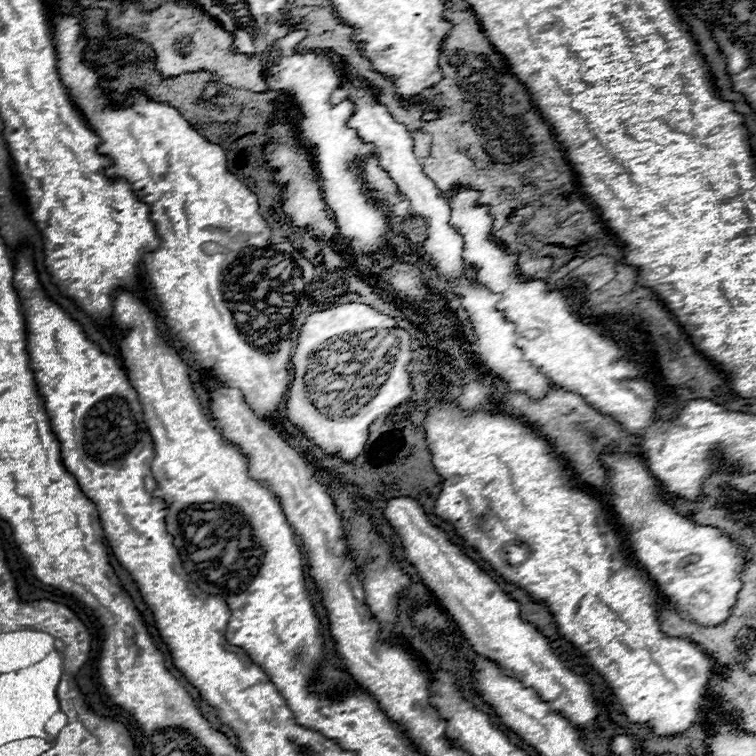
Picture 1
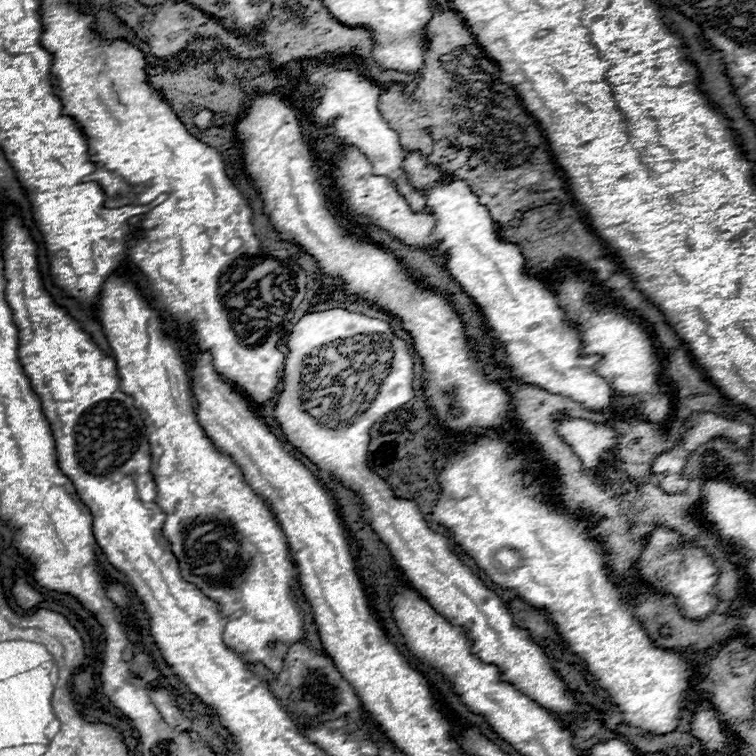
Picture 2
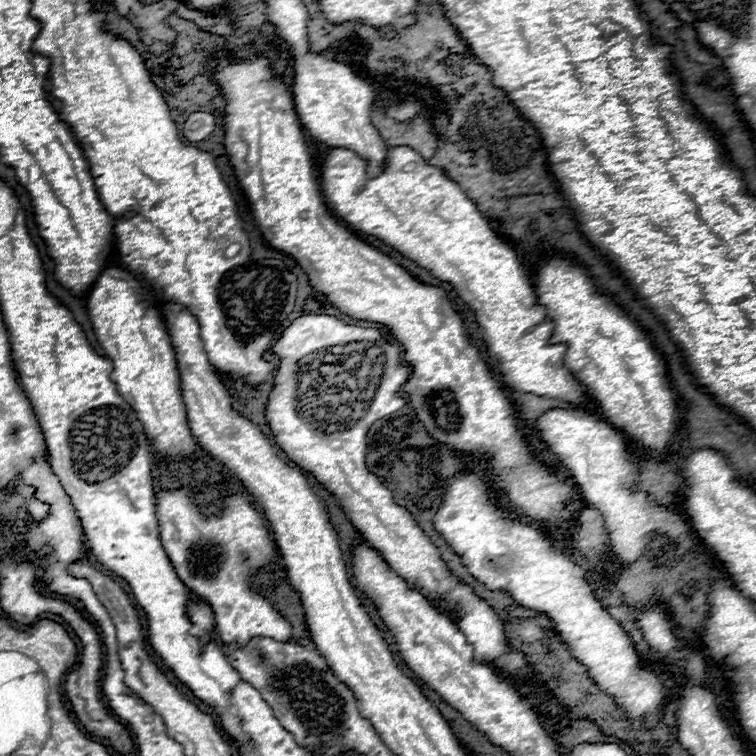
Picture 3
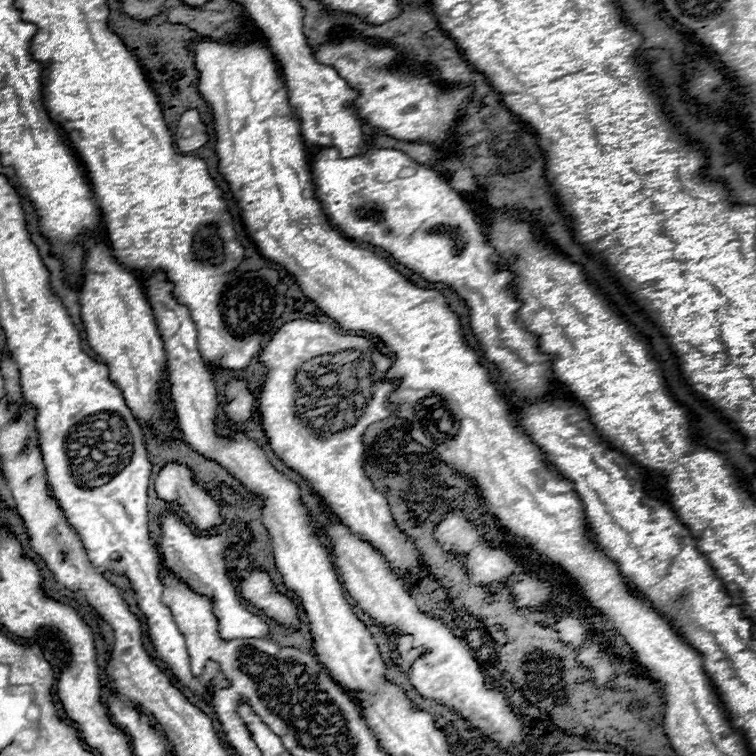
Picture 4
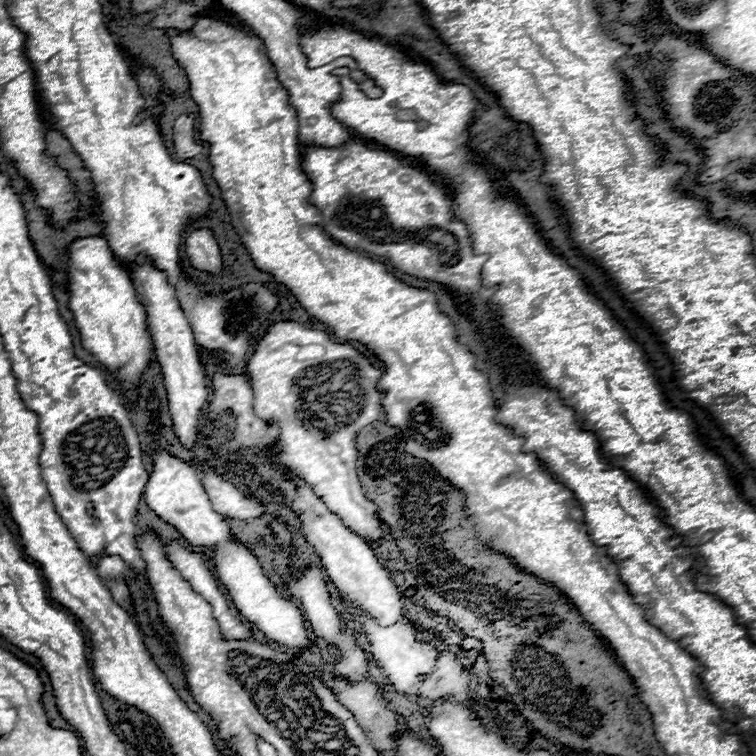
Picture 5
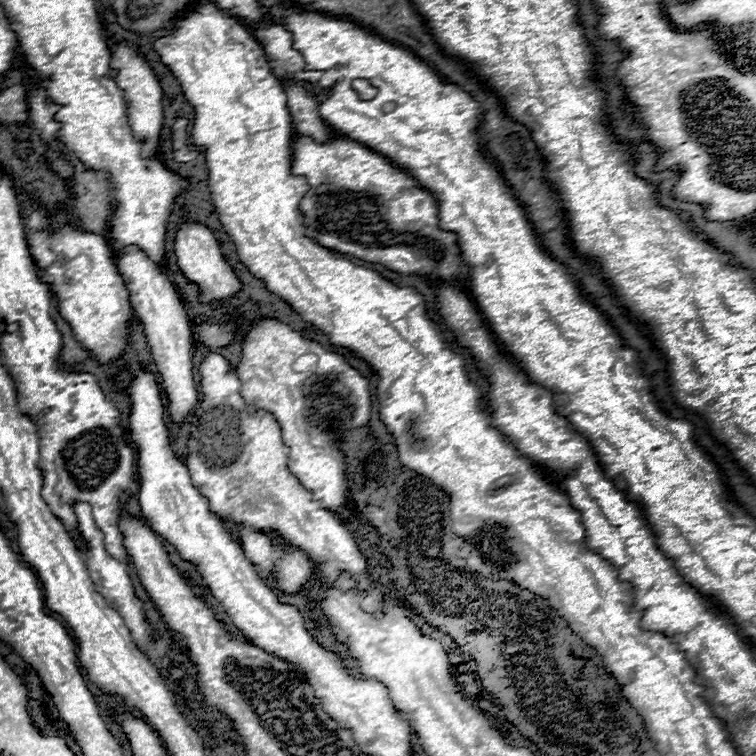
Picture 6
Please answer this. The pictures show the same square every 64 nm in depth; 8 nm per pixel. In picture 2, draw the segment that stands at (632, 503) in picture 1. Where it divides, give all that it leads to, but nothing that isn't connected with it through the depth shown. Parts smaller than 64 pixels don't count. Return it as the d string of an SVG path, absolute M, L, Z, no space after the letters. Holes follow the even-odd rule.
M658 526L648 534L640 560L636 562L636 570L648 582L654 582L656 588L674 596L678 606L682 608L684 616L688 616L692 620L708 618L714 612L714 608L722 602L722 598L712 592L720 578L720 568L714 564L714 558L696 544L682 546L680 532L672 530L668 526ZM684 560L688 560L688 562L684 562Z

